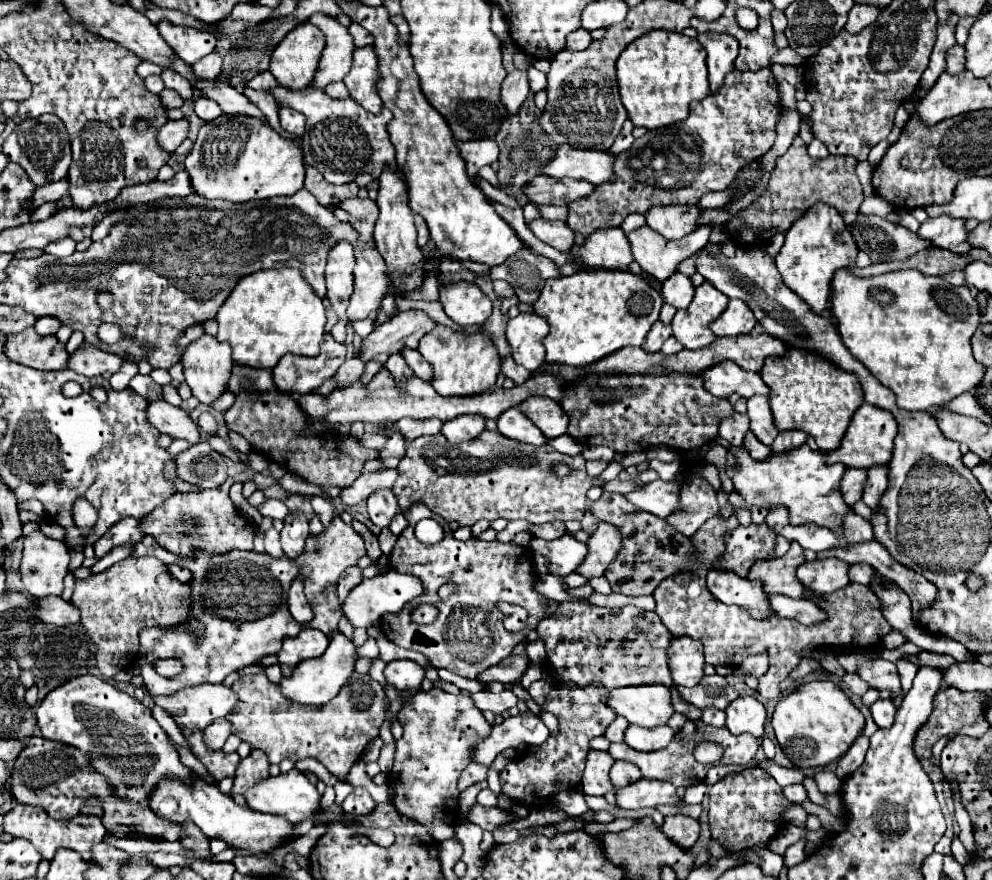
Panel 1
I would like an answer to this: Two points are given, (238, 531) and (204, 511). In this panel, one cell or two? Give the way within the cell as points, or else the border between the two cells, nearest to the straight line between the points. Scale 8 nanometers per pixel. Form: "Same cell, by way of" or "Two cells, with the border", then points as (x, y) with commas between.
Same cell, by way of (240, 535), (218, 537)

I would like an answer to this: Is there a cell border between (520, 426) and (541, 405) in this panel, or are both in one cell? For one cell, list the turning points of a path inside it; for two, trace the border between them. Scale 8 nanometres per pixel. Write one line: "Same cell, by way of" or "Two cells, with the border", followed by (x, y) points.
Two cells, with the border (519, 407), (519, 410), (548, 439)

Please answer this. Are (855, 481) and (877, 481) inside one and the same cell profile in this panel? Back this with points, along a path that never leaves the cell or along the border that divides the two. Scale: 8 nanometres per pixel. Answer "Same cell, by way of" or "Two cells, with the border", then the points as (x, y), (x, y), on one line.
Two cells, with the border (861, 499), (862, 493), (864, 493), (864, 489), (866, 489), (868, 469)

